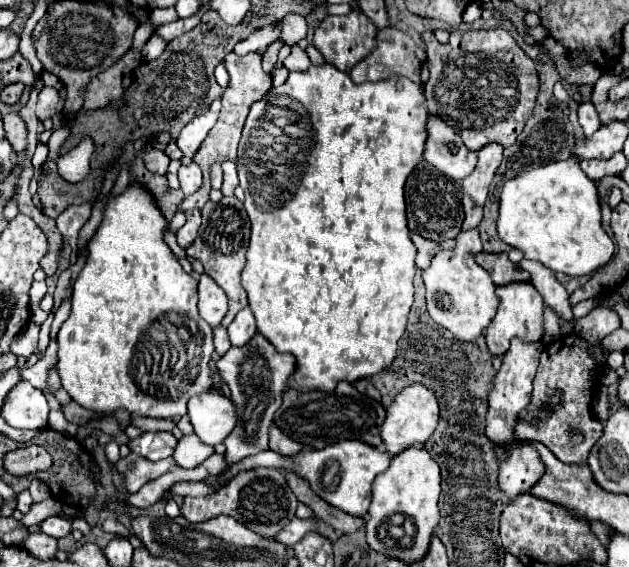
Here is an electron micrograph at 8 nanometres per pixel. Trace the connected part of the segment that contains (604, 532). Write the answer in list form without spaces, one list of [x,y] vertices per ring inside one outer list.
[[[590,522],[590,530],[594,532],[594,536],[596,536],[596,538],[598,538],[604,546],[608,546],[612,530],[610,530],[606,524],[600,524],[600,522]]]

